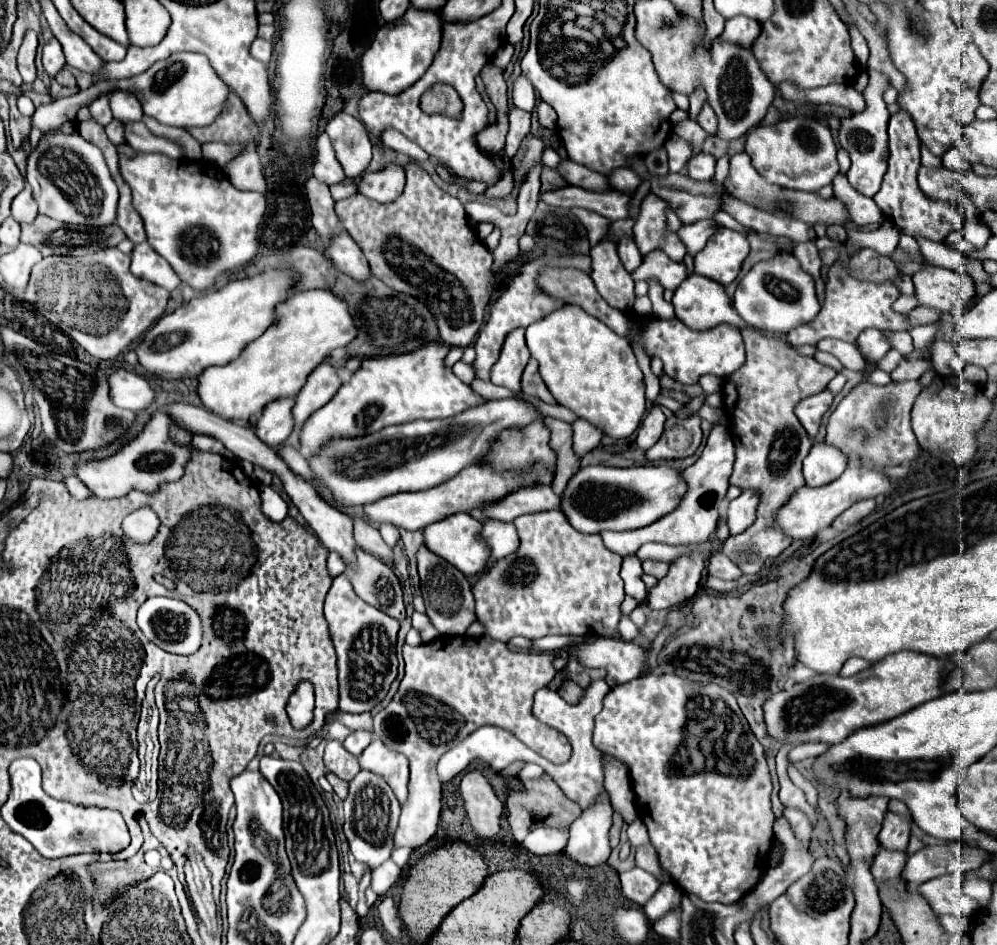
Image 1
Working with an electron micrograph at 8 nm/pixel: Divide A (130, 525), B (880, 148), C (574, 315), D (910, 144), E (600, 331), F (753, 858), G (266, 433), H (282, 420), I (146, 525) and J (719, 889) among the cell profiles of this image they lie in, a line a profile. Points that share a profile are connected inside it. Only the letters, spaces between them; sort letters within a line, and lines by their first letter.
A I
B
C E
D
F J
G H

